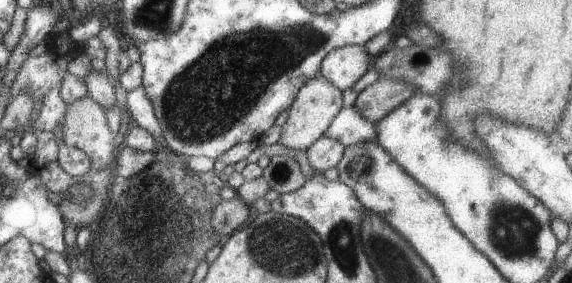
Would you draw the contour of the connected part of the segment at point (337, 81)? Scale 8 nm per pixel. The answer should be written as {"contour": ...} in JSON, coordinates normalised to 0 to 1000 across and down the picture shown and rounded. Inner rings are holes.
{"contour":[[[635,155],[586,170],[572,184],[561,216],[558,269],[600,322],[617,304],[642,254],[645,208]]]}

